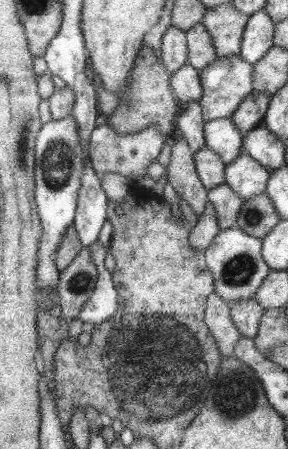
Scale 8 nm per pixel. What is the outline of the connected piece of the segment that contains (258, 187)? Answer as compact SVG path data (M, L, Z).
M241 154L224 173L229 188L243 201L267 193L270 171L250 155Z

